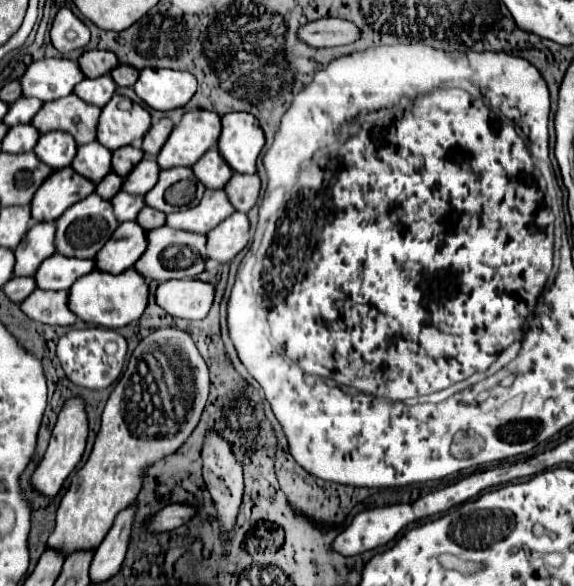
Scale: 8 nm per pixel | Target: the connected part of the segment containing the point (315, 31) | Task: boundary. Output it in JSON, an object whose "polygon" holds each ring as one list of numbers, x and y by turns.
{"polygon":[[321,18,315,22,309,22,299,28,299,38,307,42,309,46,321,48,321,46,341,46,351,44,361,38,361,30,349,22,339,18]]}

